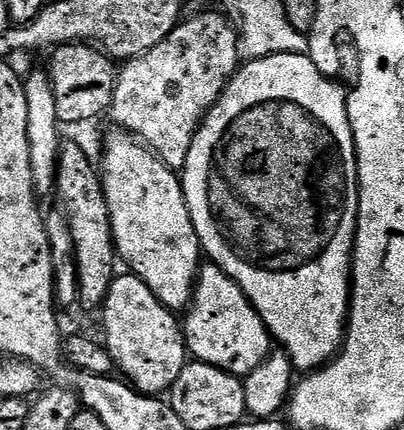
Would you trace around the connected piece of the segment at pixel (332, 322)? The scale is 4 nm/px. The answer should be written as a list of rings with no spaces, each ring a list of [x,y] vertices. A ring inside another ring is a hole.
[[[279,53],[241,64],[228,81],[224,96],[218,98],[201,121],[182,170],[186,207],[201,250],[211,264],[217,265],[246,294],[273,342],[287,353],[296,371],[323,369],[336,356],[348,324],[352,251],[356,243],[356,216],[360,210],[360,180],[356,174],[356,144],[348,118],[346,93],[331,80],[335,81],[311,56],[302,53]]]

